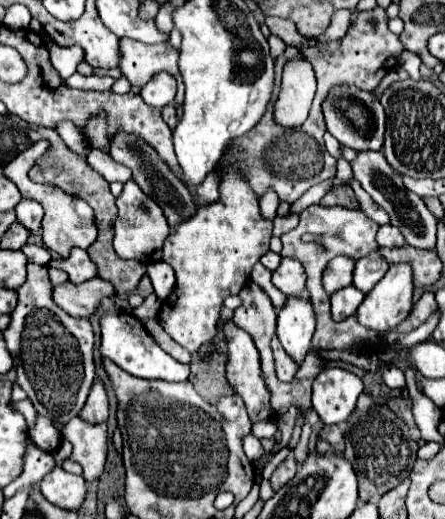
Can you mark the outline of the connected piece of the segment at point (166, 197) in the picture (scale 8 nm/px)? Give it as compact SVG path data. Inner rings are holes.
M120 131L120 135L112 135L110 155L112 155L114 161L118 161L118 163L122 163L122 165L132 169L134 181L138 183L138 187L148 197L152 197L160 205L160 209L164 211L170 227L184 223L186 219L190 219L196 213L196 207L192 203L190 191L176 177L176 173L164 163L164 159L160 159L160 155L156 155L156 149L150 143L144 143L144 139L136 139L136 135L124 135L124 131Z

